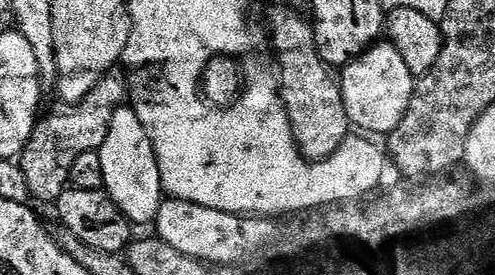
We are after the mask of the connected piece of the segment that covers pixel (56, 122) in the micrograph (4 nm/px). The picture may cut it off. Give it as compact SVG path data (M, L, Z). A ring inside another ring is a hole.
M115 74L103 78L81 102L60 108L64 110L57 114L45 113L37 121L24 153L18 159L20 170L26 178L26 188L33 199L55 203L62 192L69 189L74 160L86 152L99 151L100 145L106 140L106 132L116 108L126 102L125 75Z

